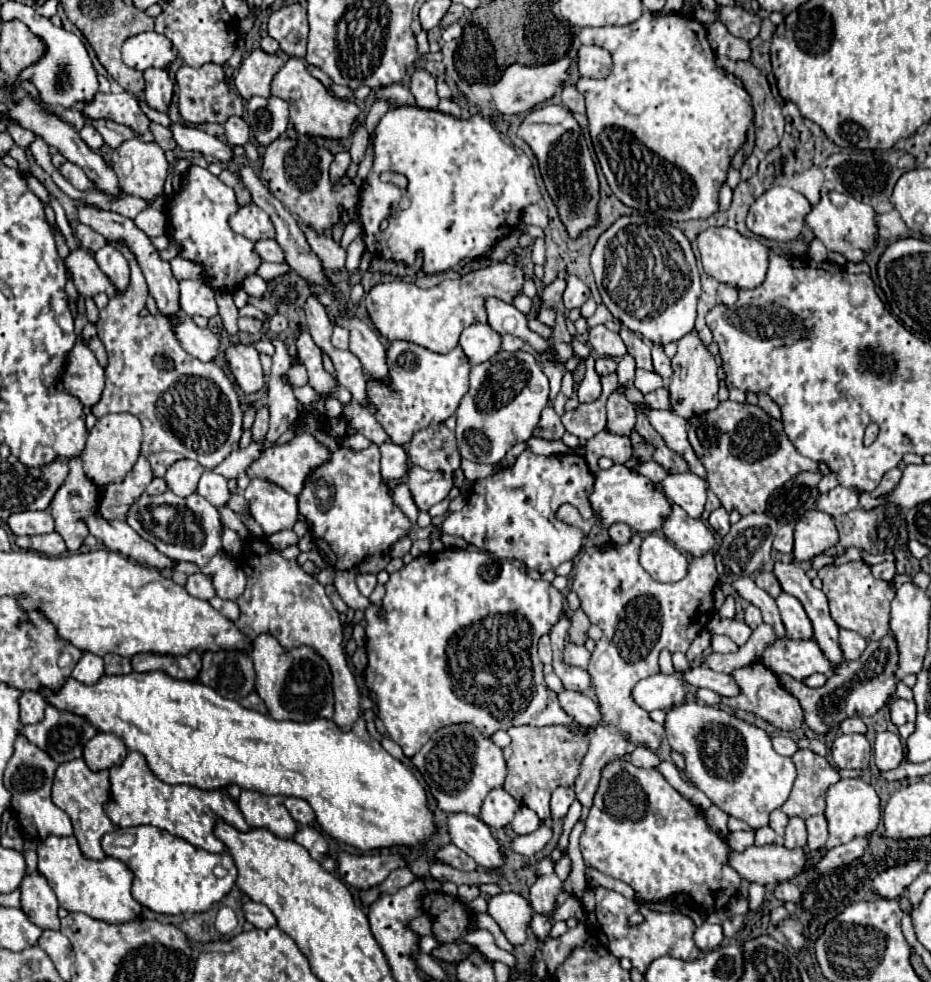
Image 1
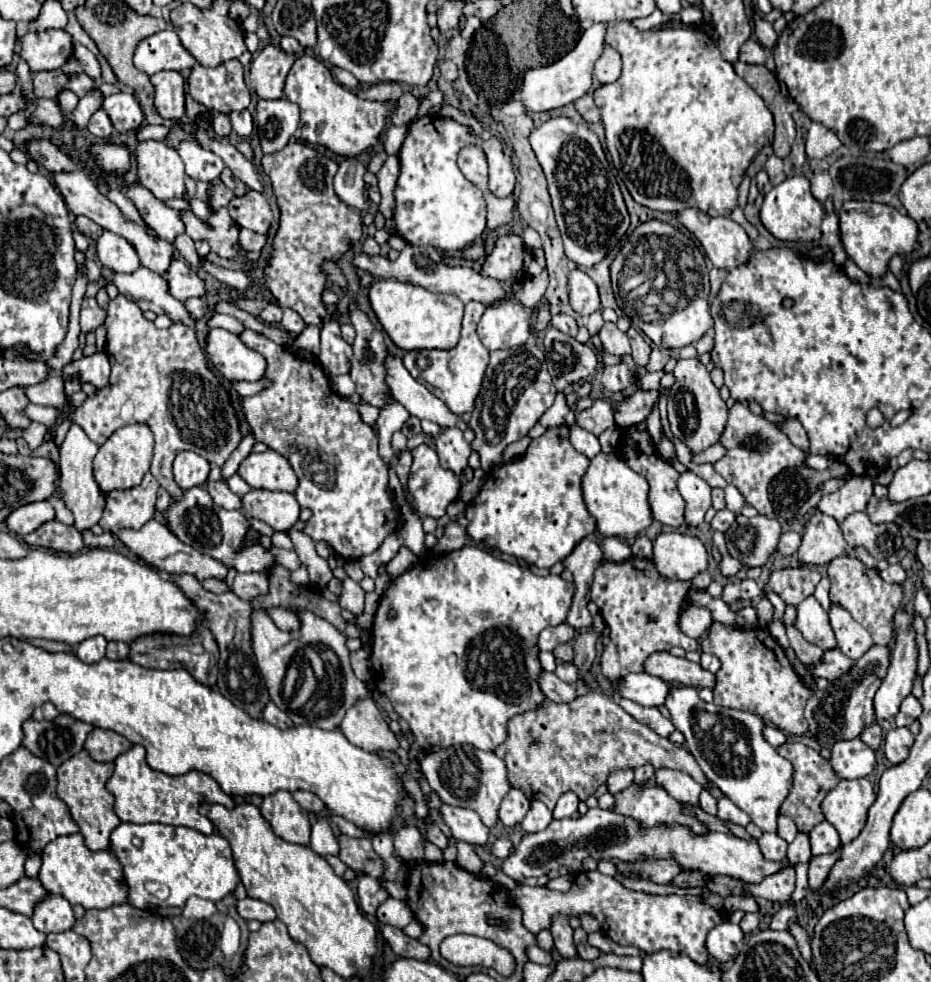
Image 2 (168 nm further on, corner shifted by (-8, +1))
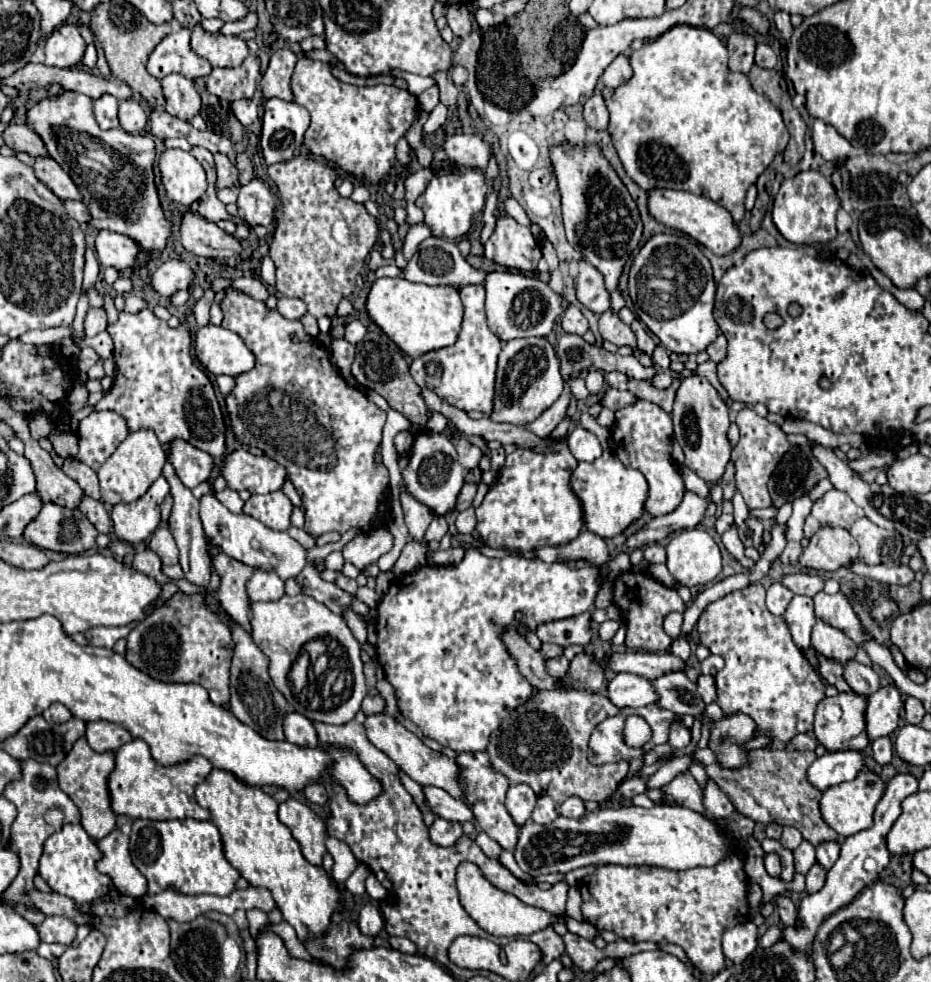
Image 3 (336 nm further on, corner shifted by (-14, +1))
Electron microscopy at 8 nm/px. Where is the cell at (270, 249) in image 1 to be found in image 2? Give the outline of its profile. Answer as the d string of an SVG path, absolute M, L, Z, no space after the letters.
M240 230L240 244L248 252L260 252L266 244L266 236L256 234L252 230Z

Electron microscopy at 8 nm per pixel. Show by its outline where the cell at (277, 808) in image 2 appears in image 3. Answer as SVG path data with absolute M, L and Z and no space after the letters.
M288 798L280 804L278 816L280 822L286 824L292 830L292 836L300 842L304 858L314 866L320 866L326 854L326 826L322 818L316 812L312 812L308 804L298 802L294 798Z

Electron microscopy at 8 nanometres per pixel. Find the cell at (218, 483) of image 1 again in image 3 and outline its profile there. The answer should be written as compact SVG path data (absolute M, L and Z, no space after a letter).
M226 488L226 490L222 490L222 492L216 492L216 498L218 498L230 512L234 512L234 514L240 514L240 512L242 512L244 502L242 502L242 498L238 496L236 490Z

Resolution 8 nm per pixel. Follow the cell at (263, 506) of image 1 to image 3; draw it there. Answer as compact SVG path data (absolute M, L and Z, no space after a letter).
M276 490L264 496L250 496L244 504L244 514L260 520L272 530L288 530L292 508L292 502L282 494L282 490Z

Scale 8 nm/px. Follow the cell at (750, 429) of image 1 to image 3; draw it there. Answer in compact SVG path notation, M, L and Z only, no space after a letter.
M744 408L736 414L736 424L740 428L740 440L732 450L732 460L736 464L736 486L750 508L768 508L772 506L772 500L766 488L768 478L772 476L772 470L776 468L780 458L786 454L786 450L790 450L790 444L780 426L768 422L766 418L760 418L750 408Z

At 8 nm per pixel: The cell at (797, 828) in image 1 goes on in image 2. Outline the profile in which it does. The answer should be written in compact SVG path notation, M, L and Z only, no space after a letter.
M798 832L796 840L792 844L788 844L788 860L794 862L794 864L800 864L800 862L808 862L810 858L812 858L812 854L810 854L808 834Z

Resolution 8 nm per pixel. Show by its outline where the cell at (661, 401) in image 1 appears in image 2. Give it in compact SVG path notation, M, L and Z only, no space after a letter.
M638 390L632 396L626 396L620 404L620 410L614 414L616 424L620 428L640 424L652 412L652 408L658 404L658 400L660 400L658 390L646 390L646 392Z

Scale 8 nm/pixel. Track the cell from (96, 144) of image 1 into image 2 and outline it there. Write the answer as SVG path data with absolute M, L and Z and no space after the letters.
M100 108L100 110L96 110L94 114L92 114L92 118L90 118L90 124L88 124L88 130L94 134L94 136L98 136L98 138L110 138L110 134L112 134L112 130L114 130L114 126L112 126L112 122L110 122L110 118L108 118L108 114Z

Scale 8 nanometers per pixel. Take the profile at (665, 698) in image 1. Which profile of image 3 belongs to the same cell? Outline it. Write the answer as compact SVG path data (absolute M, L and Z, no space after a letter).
M616 674L606 688L608 700L618 708L638 708L656 702L656 692L646 678L636 674Z

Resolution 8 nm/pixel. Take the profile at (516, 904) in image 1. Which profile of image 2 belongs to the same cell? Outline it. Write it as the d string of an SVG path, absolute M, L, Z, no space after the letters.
M580 872L568 892L556 892L546 886L518 886L510 890L510 900L522 910L522 924L534 936L540 930L550 928L550 918L556 912L564 916L590 914L600 922L602 932L622 946L636 946L644 954L670 950L686 954L688 958L694 958L694 962L708 962L706 934L724 920L722 912L708 908L698 896L650 896L644 892L632 892L600 872Z

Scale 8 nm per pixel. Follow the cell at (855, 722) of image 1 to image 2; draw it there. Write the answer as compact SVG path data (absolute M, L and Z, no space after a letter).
M876 722L870 724L870 726L866 726L862 730L862 734L860 734L860 740L876 750L880 746L880 742L882 742L882 730L880 730L880 726Z

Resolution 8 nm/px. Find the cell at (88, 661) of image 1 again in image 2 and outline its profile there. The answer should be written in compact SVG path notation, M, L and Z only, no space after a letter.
M102 636L88 638L86 642L80 642L76 648L76 656L84 664L96 664L104 658L104 654L106 654L106 640Z

